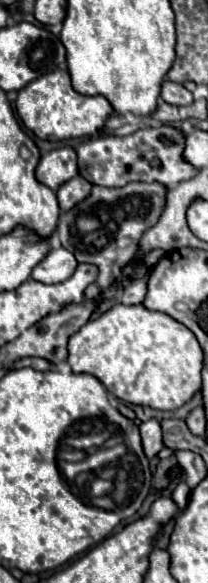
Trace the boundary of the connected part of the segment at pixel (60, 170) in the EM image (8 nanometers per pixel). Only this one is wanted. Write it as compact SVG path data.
M71 147L53 149L41 157L35 177L39 183L47 185L49 189L57 191L65 181L77 175L77 155Z

